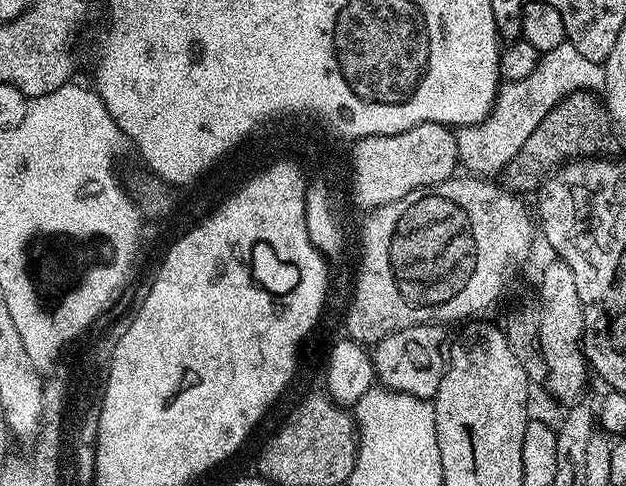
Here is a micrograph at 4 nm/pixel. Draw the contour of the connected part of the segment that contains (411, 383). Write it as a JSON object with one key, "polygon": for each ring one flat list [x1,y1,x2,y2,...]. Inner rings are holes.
{"polygon":[[440,324,412,325,372,346,373,372,376,380,386,389,432,399,437,396,439,383,447,368,447,345]]}

